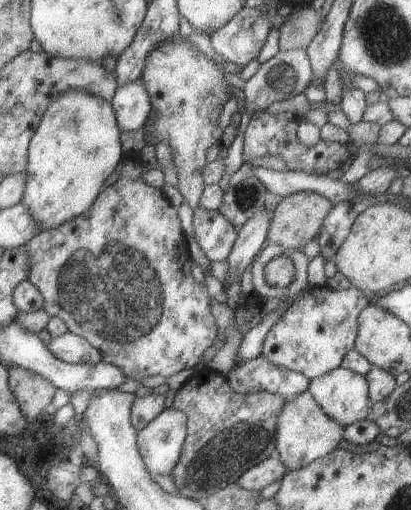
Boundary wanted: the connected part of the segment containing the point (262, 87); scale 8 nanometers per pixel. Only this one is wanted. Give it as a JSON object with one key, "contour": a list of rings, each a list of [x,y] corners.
{"contour":[[[305,50],[277,51],[274,56],[268,58],[264,63],[260,63],[253,76],[244,81],[241,90],[245,96],[245,112],[251,115],[254,111],[262,111],[272,102],[288,100],[288,98],[304,92],[305,88],[311,84],[308,78],[310,74],[311,66]]]}

